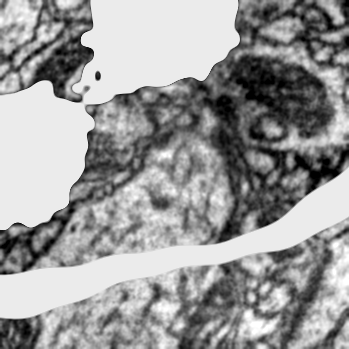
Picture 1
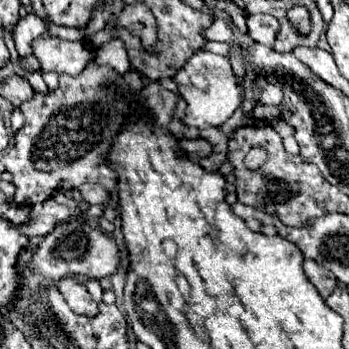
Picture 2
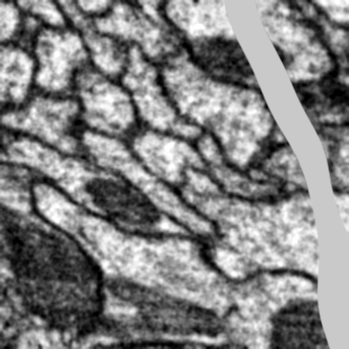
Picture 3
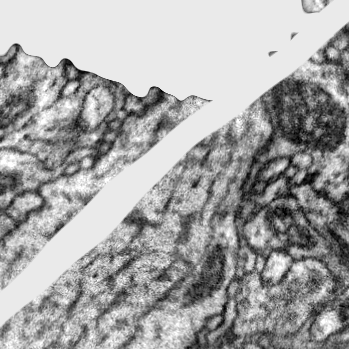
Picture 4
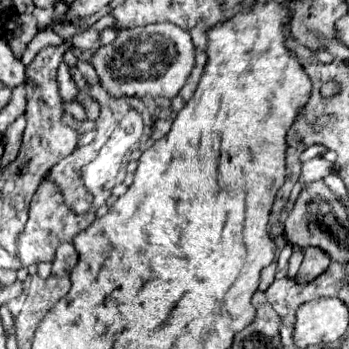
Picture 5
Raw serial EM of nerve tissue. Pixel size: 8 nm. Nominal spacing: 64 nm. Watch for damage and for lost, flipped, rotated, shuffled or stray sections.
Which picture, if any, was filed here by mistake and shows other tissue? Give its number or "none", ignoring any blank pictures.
3

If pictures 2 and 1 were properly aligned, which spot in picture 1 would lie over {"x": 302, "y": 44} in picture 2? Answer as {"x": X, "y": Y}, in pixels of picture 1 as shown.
{"x": 67, "y": 11}

